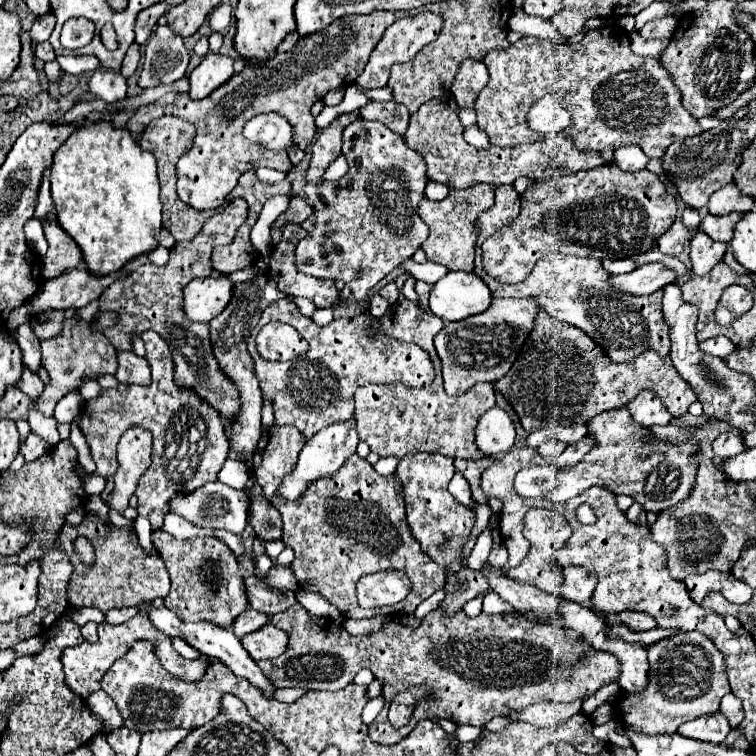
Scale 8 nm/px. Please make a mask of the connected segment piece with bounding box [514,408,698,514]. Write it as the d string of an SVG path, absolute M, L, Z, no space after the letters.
M628 408L598 414L588 422L588 436L594 438L594 446L580 464L560 470L552 470L548 464L520 470L516 474L514 488L522 498L564 502L582 494L590 486L604 486L614 494L630 494L638 504L644 506L644 510L658 514L658 510L666 510L688 496L698 466L698 462L690 456L698 452L698 442L692 440L676 442L672 446L654 446L654 452L648 454L648 450L640 450L640 446L636 446L644 430L644 426L636 426Z

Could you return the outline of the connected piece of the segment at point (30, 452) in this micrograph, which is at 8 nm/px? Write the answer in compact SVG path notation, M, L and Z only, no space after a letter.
M30 434L28 440L22 442L19 452L24 456L26 462L32 462L32 460L36 460L40 454L44 454L44 452L48 452L48 450L50 450L48 442L44 442L42 438L38 438L36 434Z

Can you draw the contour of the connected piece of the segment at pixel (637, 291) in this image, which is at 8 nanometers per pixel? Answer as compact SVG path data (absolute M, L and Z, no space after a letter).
M660 262L646 264L646 266L640 266L636 270L628 272L628 274L614 274L608 278L608 284L614 290L628 292L634 296L652 294L652 292L664 288L668 282L674 282L674 272L668 270Z

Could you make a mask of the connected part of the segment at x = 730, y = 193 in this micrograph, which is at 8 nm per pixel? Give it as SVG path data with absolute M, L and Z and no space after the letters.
M730 182L730 184L722 186L720 190L716 190L710 196L706 208L714 216L722 216L722 214L728 214L728 212L740 212L740 214L744 214L744 212L748 212L748 210L754 208L754 202L746 194L740 194L740 190L736 188L736 184Z

